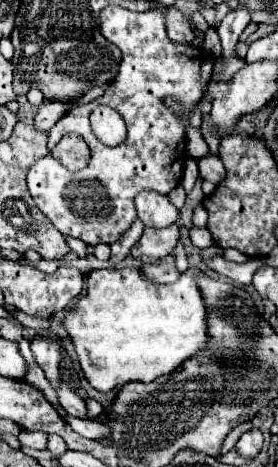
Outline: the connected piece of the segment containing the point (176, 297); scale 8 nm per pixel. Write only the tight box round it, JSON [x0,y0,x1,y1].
[64,267,210,391]

